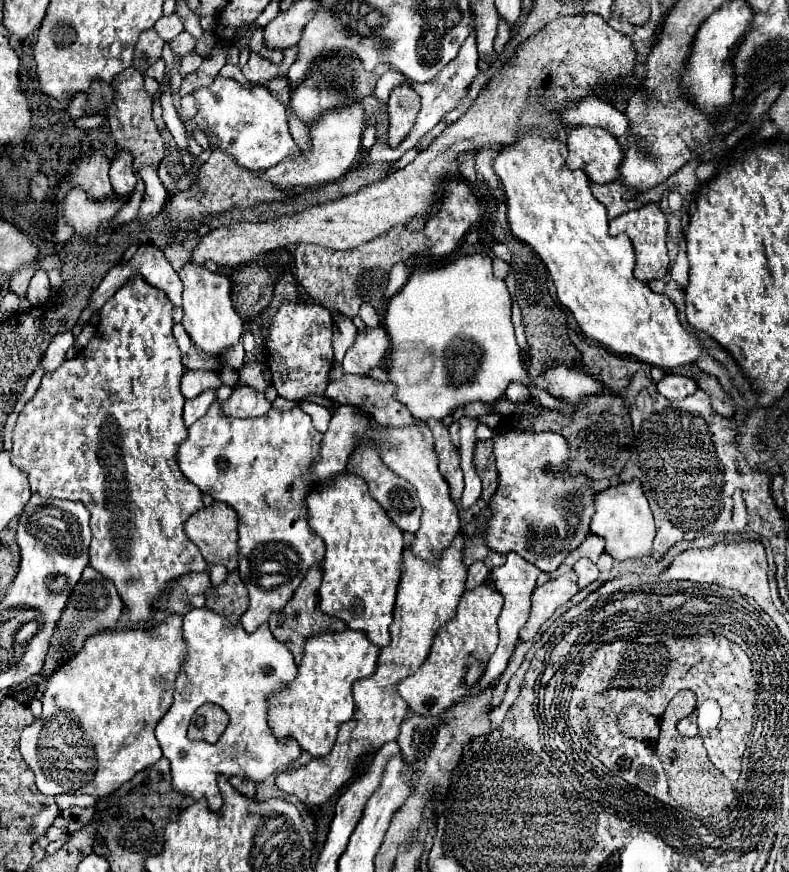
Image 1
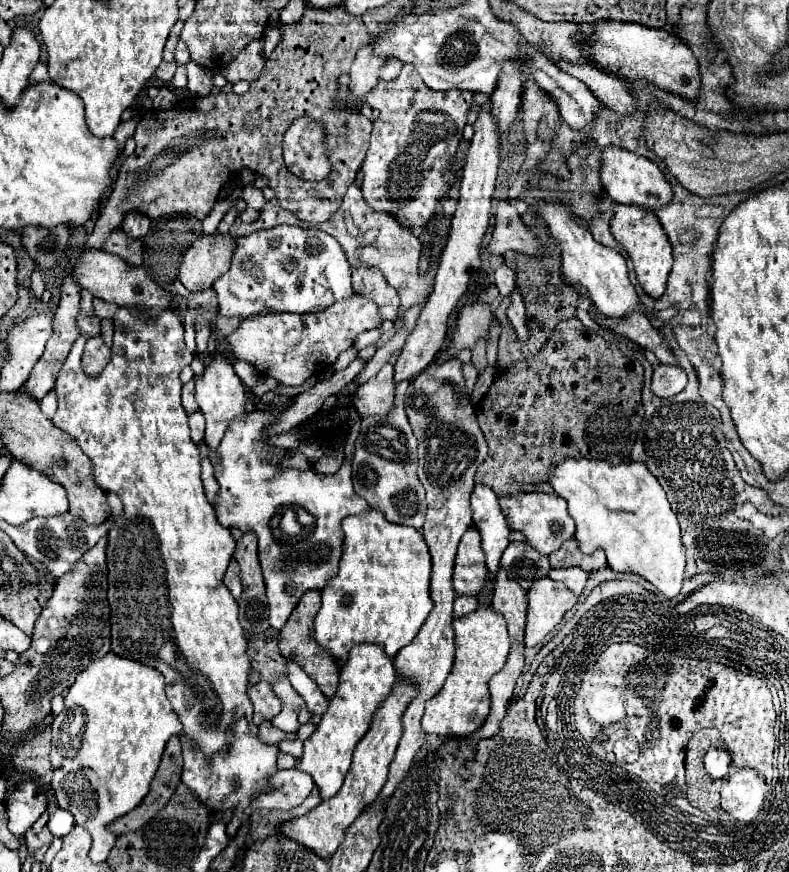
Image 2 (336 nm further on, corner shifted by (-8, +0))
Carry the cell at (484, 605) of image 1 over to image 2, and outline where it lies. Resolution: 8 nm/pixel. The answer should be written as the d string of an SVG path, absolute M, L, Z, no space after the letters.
M480 607L470 615L454 617L454 665L444 687L426 701L422 727L426 733L450 737L450 735L472 735L486 719L490 711L488 681L496 675L510 649L510 637L506 621L492 607Z

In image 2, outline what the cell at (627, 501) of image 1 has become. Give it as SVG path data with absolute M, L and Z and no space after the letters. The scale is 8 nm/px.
M566 459L562 465L556 465L556 469L552 469L550 485L560 497L568 501L570 517L576 523L574 537L586 555L602 547L606 551L608 565L614 571L630 571L644 577L666 599L674 599L680 593L684 579L684 565L686 565L686 553L680 539L680 525L676 513L672 511L666 499L662 485L642 463L622 463L612 467L604 461L594 461L594 459Z

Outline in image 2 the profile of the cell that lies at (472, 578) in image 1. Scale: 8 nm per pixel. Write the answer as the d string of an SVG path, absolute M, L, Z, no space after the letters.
M458 595L454 601L454 615L468 615L478 609L478 599L472 595Z

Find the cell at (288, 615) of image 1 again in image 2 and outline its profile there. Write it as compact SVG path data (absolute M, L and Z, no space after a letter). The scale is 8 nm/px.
M310 589L302 595L300 603L296 605L296 611L292 611L288 623L280 629L280 653L288 659L294 659L302 665L302 669L316 681L316 685L320 687L320 691L326 695L326 697L332 697L336 693L336 687L338 687L338 663L336 659L322 647L316 643L316 639L312 637L314 633L314 617L320 609L320 591L318 589Z

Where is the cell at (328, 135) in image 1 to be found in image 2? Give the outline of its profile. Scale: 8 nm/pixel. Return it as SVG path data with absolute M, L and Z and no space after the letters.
M366 45L364 49L360 49L356 53L356 59L350 69L350 85L348 85L354 101L362 99L370 89L376 87L376 83L380 79L378 73L384 63L386 63L386 59L372 55L372 45Z

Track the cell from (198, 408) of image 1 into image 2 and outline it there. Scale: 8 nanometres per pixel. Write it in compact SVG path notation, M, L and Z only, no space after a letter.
M198 409L190 415L190 437L194 443L200 443L204 439L204 429L206 429L206 419L204 413Z

